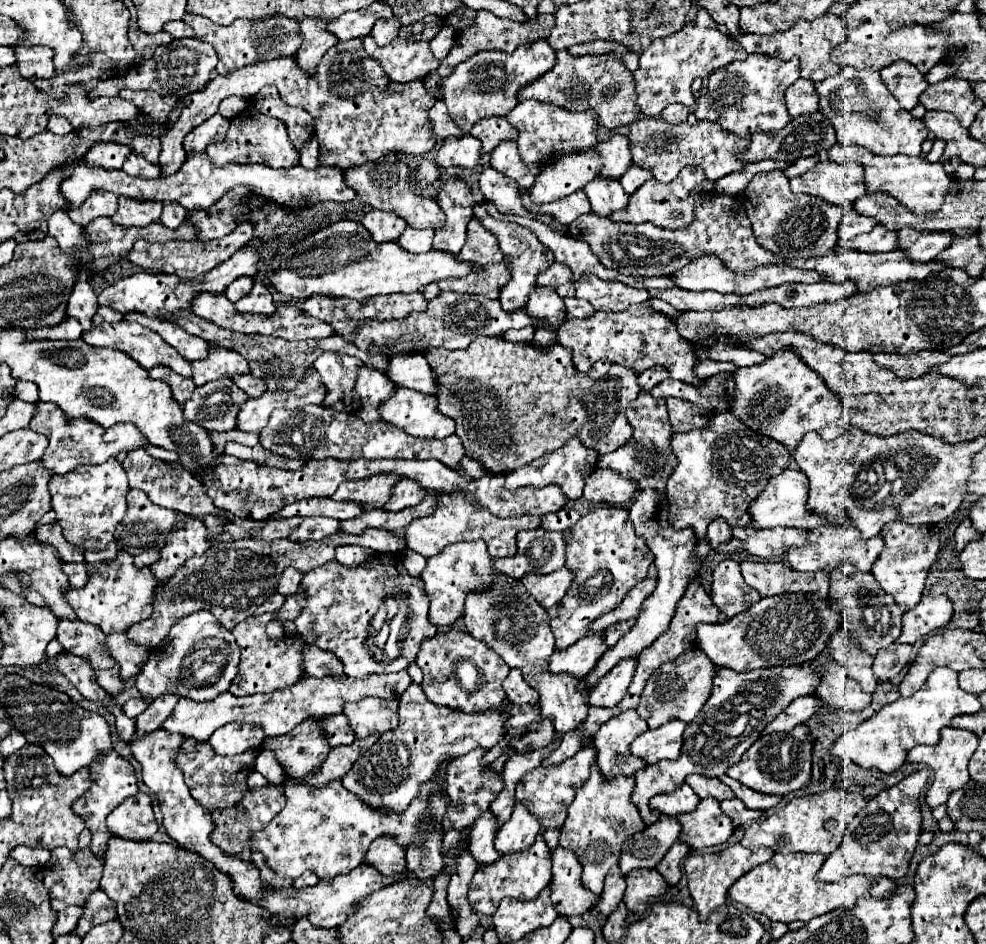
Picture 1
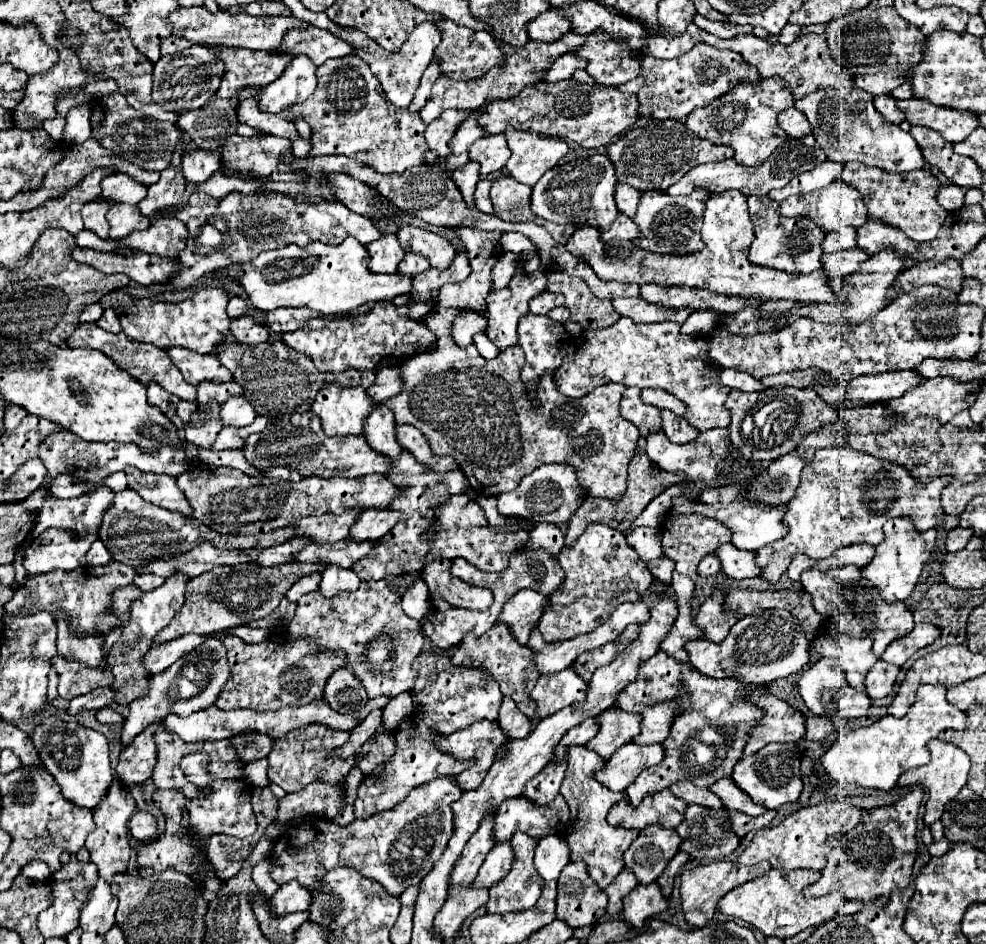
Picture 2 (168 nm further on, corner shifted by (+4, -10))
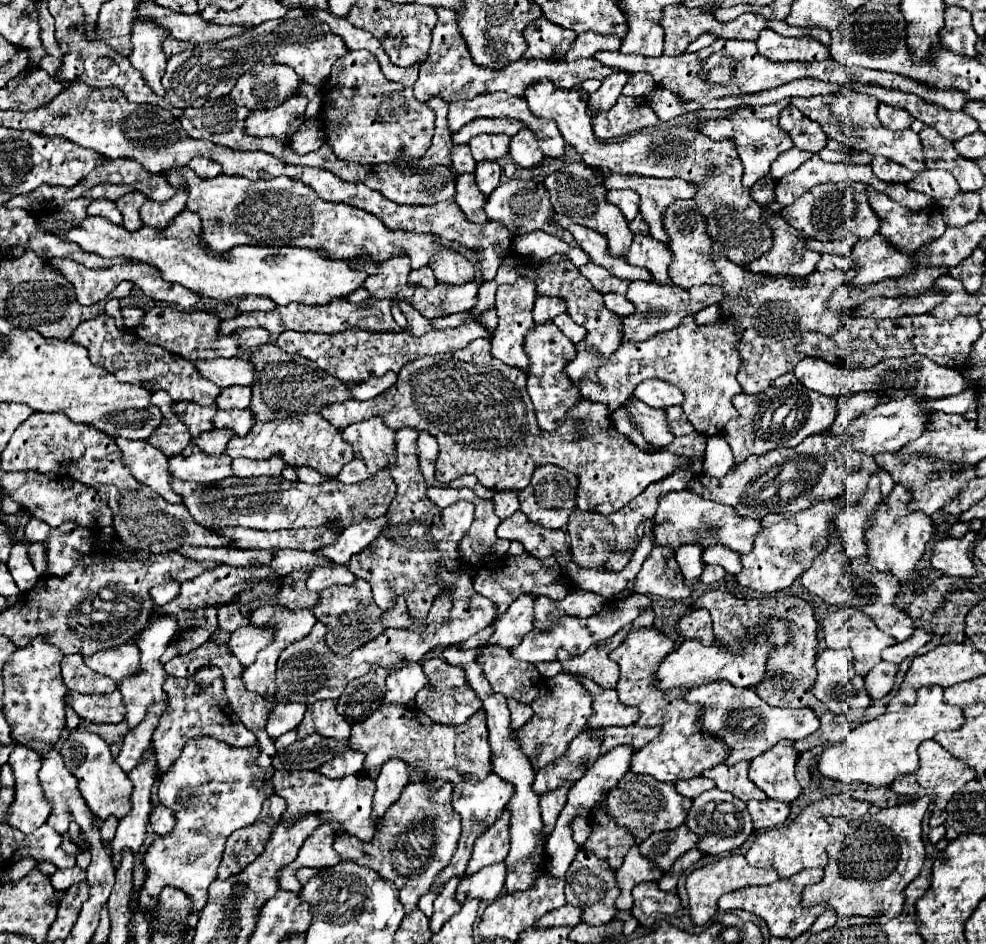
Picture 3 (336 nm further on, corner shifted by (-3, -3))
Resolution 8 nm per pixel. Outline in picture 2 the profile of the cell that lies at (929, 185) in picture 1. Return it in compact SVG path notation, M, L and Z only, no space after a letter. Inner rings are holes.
M849 162L843 164L841 180L859 190L869 210L869 220L879 220L883 224L899 228L915 242L933 240L947 218L947 212L941 212L941 206L933 200L933 174L929 170L891 174L881 172L881 168L869 168L861 162Z

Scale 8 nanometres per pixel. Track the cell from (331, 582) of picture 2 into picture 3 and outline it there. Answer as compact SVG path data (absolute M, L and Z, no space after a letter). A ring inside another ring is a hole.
M360 577L356 579L356 585L332 585L326 591L320 591L320 601L312 609L312 613L318 621L328 625L326 643L334 653L338 653L342 657L350 655L350 651L372 641L374 637L378 637L384 631L384 627L380 623L370 623L370 619L378 617L382 613L382 609L378 609L378 605L374 605L370 585ZM358 611L362 611L362 613L358 613ZM366 617L370 617L370 619L366 619Z

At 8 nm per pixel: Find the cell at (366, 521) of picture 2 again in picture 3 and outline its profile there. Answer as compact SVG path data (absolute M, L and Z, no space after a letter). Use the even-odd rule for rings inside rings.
M376 517L376 521L360 521L358 525L350 525L334 545L320 549L320 553L334 563L348 563L352 555L360 553L382 533L384 523L388 523L386 517Z

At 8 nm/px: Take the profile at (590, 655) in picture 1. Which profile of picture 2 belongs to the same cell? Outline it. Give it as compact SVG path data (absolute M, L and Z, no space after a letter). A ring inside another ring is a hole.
M567 668L565 672L557 672L553 676L541 676L531 692L531 700L537 704L535 716L529 720L531 730L553 712L559 712L569 704L583 702L585 692L587 684L573 672L573 668Z

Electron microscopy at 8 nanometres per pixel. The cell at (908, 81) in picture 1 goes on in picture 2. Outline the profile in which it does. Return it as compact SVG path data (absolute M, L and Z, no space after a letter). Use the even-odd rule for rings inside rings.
M875 96L873 104L875 104L877 112L879 112L885 120L889 120L891 124L897 124L897 126L899 126L899 124L905 120L905 114L897 108L897 100L895 100L895 98L891 98L891 96Z

